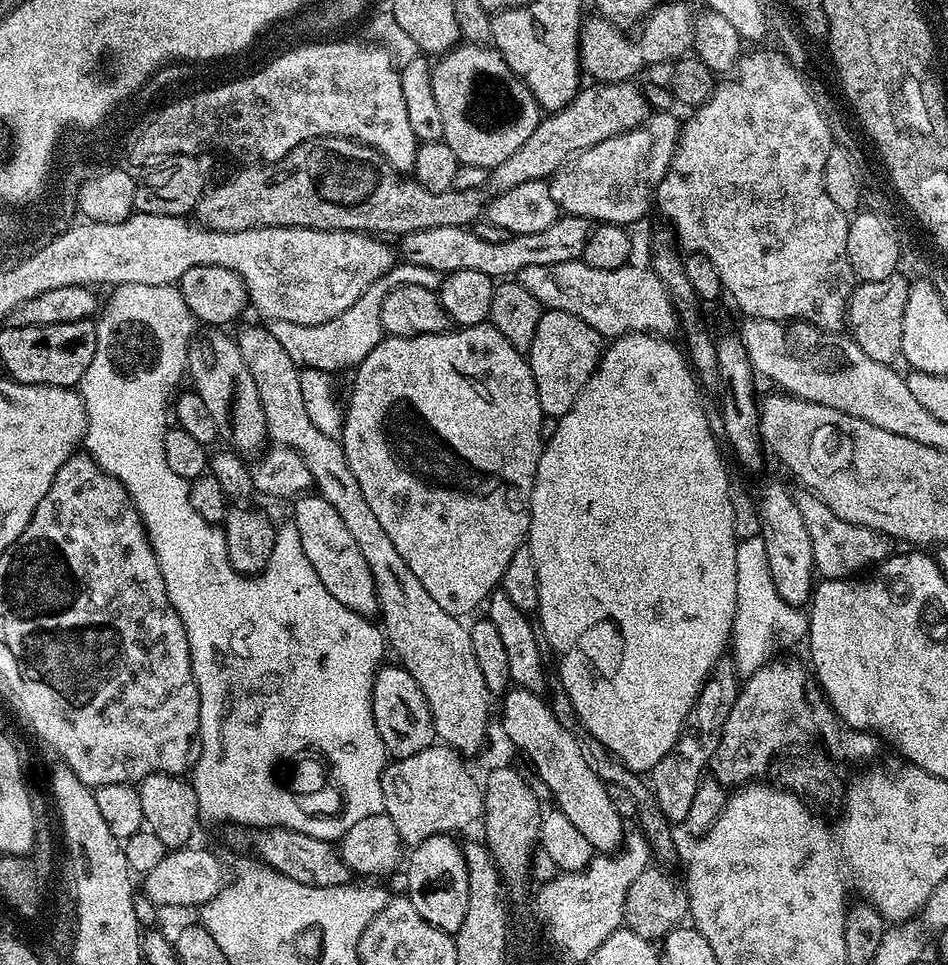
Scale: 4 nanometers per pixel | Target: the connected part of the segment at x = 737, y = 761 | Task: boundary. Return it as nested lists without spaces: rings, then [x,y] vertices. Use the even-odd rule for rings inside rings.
[[[773,659],[739,685],[730,718],[724,720],[718,750],[714,750],[711,776],[732,790],[757,778],[764,778],[768,767],[777,759],[776,752],[787,753],[791,744],[820,739],[833,761],[864,760],[882,748],[871,732],[857,732],[840,723],[824,693],[814,683],[809,669],[792,660]]]

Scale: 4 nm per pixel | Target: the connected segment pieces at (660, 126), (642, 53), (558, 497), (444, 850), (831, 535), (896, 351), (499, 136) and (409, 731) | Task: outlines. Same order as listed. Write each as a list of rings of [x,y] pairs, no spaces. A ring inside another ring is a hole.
[[[653,111],[634,130],[606,138],[573,156],[550,178],[548,189],[554,194],[561,213],[582,216],[589,222],[632,226],[654,204],[656,188],[676,153],[682,124],[668,112]]]
[[[664,4],[652,9],[637,36],[627,36],[625,29],[599,14],[592,14],[580,25],[580,66],[596,82],[632,80],[651,64],[675,62],[694,48],[694,15],[684,4]]]
[[[631,332],[625,336],[615,337],[609,343],[612,345],[609,348],[607,345],[603,349],[600,365],[594,370],[590,382],[586,382],[586,386],[582,386],[582,394],[578,394],[574,406],[570,406],[568,413],[559,417],[558,430],[554,430],[554,438],[550,438],[540,449],[536,481],[532,487],[532,517],[530,518],[530,526],[526,537],[526,546],[532,551],[534,566],[538,570],[538,598],[540,599],[538,628],[546,641],[547,647],[549,644],[552,647],[553,654],[556,655],[555,675],[566,688],[566,693],[569,694],[570,701],[574,704],[574,710],[577,711],[577,716],[584,731],[593,735],[608,752],[624,763],[630,771],[639,774],[651,773],[652,768],[658,766],[658,762],[662,762],[662,758],[666,758],[668,751],[676,745],[676,740],[680,737],[680,731],[684,729],[684,723],[698,698],[701,686],[704,685],[705,680],[713,675],[714,669],[712,667],[715,666],[716,659],[723,652],[725,655],[726,649],[729,647],[732,623],[736,613],[736,595],[738,594],[738,582],[734,574],[734,554],[738,543],[738,535],[736,536],[736,508],[732,505],[732,488],[728,485],[728,468],[724,465],[723,458],[720,457],[720,448],[716,445],[716,436],[712,433],[711,426],[708,425],[708,416],[704,413],[703,402],[700,401],[701,385],[698,383],[691,367],[684,366],[684,368],[680,368],[680,363],[685,363],[686,356],[681,349],[679,352],[672,343],[671,339],[653,336],[650,332]],[[687,392],[688,404],[672,404],[672,396],[684,396]]]
[[[451,835],[426,838],[426,842],[415,845],[407,853],[408,889],[406,895],[414,902],[414,910],[438,930],[455,934],[466,918],[466,897],[470,894],[470,882],[466,882],[466,858],[464,849],[455,844]]]
[[[797,491],[795,498],[802,522],[806,522],[806,530],[810,534],[810,546],[814,546],[816,572],[823,579],[847,580],[888,559],[889,537],[838,518],[834,510],[830,510],[830,506],[826,506],[826,502],[822,502],[812,492]]]
[[[902,276],[882,278],[882,282],[860,282],[852,289],[846,328],[855,344],[869,358],[874,358],[874,362],[895,365],[902,356],[902,318],[906,314],[910,287],[909,281],[904,281]]]
[[[461,42],[450,51],[444,53],[432,64],[432,81],[434,82],[434,98],[438,101],[438,110],[442,113],[444,127],[444,144],[454,150],[461,165],[470,168],[491,170],[498,162],[506,162],[530,134],[534,134],[534,126],[542,119],[542,109],[534,94],[506,66],[502,54],[491,46]]]
[[[399,663],[381,666],[372,677],[372,717],[378,726],[378,734],[389,757],[401,760],[418,750],[426,750],[437,739],[430,706],[414,678]]]

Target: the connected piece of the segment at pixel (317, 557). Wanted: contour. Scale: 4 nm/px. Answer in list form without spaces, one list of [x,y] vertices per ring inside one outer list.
[[[305,494],[291,508],[291,523],[298,530],[298,538],[302,538],[302,550],[306,558],[310,558],[310,566],[314,566],[322,586],[326,586],[331,596],[338,598],[346,610],[354,610],[354,614],[359,616],[375,617],[379,613],[380,603],[374,586],[374,574],[370,574],[370,566],[366,566],[362,550],[358,550],[358,542],[354,542],[350,530],[346,530],[346,522],[338,518],[338,510],[334,510],[334,506],[330,506],[330,502],[319,494]]]

